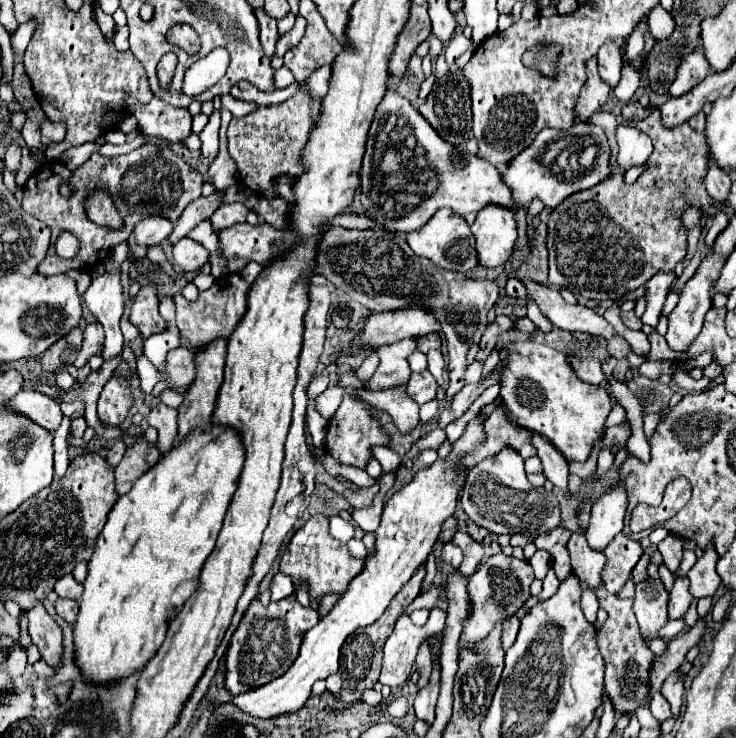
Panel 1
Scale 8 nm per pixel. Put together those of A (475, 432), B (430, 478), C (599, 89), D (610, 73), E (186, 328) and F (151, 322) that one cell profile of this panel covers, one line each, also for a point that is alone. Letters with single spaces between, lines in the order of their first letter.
A B
C
D
E
F

